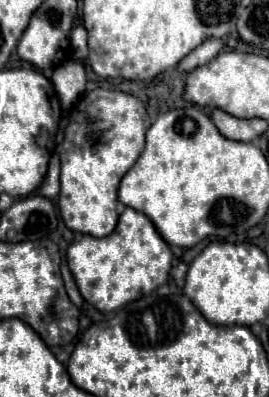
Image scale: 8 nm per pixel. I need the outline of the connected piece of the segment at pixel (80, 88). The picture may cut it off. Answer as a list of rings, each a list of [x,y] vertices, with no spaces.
[[[77,60],[67,62],[59,68],[55,68],[51,82],[55,84],[61,106],[65,110],[69,110],[79,100],[79,96],[85,92],[85,82],[87,82],[85,80],[85,68]]]

